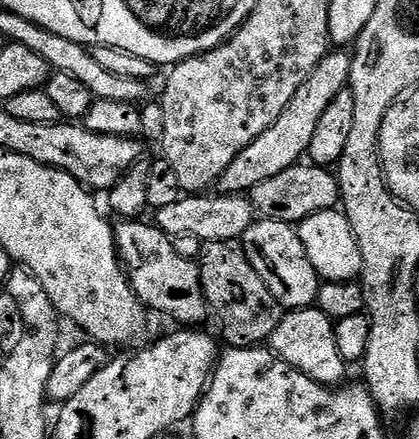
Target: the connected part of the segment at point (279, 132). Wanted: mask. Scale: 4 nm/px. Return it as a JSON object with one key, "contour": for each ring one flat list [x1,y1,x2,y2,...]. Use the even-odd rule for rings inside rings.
{"contour":[[329,51,318,68,312,72,310,79,306,79,306,83,298,87,298,92,294,99,290,99,286,111,282,111,282,115,278,115,278,119,274,119,274,123,270,123,270,127,262,131,262,135,258,135,258,139,254,139,250,147,246,147,246,151,242,151,238,159,234,159,234,163,230,163,228,170,220,177,219,188,251,191,258,187,258,183,266,183,266,179,274,179,274,175,282,175,282,171,301,164,322,115,330,107,330,103,338,99,341,91,349,88,351,75,351,56,344,51]]}

